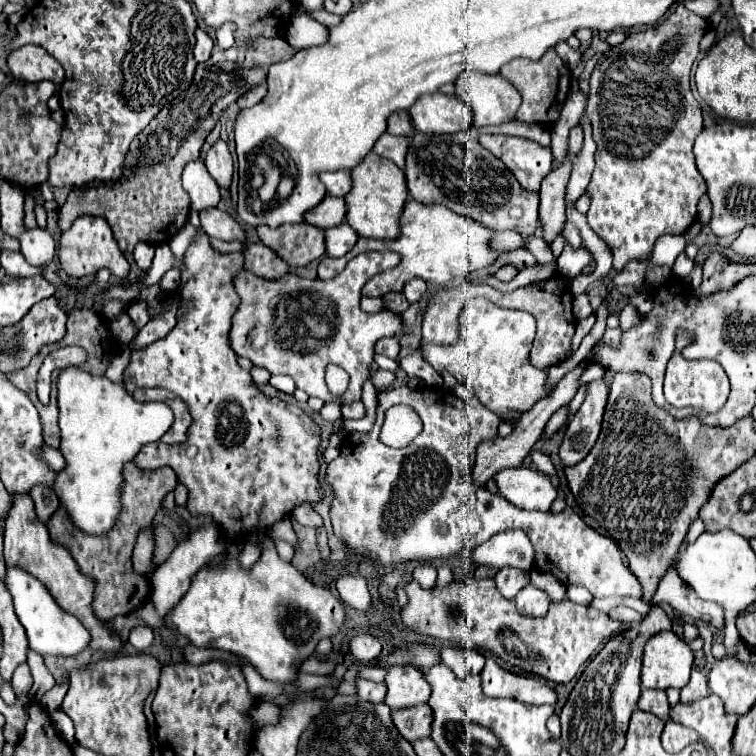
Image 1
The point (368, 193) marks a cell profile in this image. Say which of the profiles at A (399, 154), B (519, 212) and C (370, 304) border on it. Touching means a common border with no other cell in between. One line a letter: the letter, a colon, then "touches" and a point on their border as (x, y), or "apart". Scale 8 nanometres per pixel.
A: touches (389, 159)
B: touches (406, 183)
C: apart

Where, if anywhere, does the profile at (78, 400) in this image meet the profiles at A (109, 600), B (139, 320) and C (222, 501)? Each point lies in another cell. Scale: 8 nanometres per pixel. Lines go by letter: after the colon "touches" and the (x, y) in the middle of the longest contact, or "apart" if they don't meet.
A: touches (117, 518)
B: apart
C: touches (143, 446)

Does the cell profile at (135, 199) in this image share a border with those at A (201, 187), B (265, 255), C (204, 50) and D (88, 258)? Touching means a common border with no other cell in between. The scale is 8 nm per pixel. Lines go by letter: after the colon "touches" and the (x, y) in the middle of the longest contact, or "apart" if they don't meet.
A: touches (182, 185)
B: apart
C: touches (208, 57)
D: touches (106, 222)

